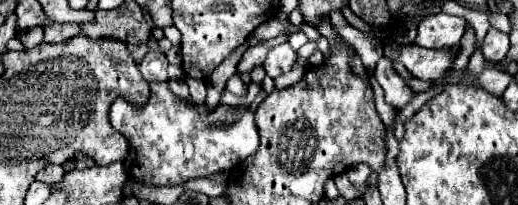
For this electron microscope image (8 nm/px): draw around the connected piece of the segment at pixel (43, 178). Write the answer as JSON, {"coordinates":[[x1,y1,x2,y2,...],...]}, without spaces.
{"coordinates":[[47,166,47,168,43,168,37,176,35,176,35,180,37,182,45,182,45,184,53,184,53,182,57,182,57,180,61,180,61,166]]}

